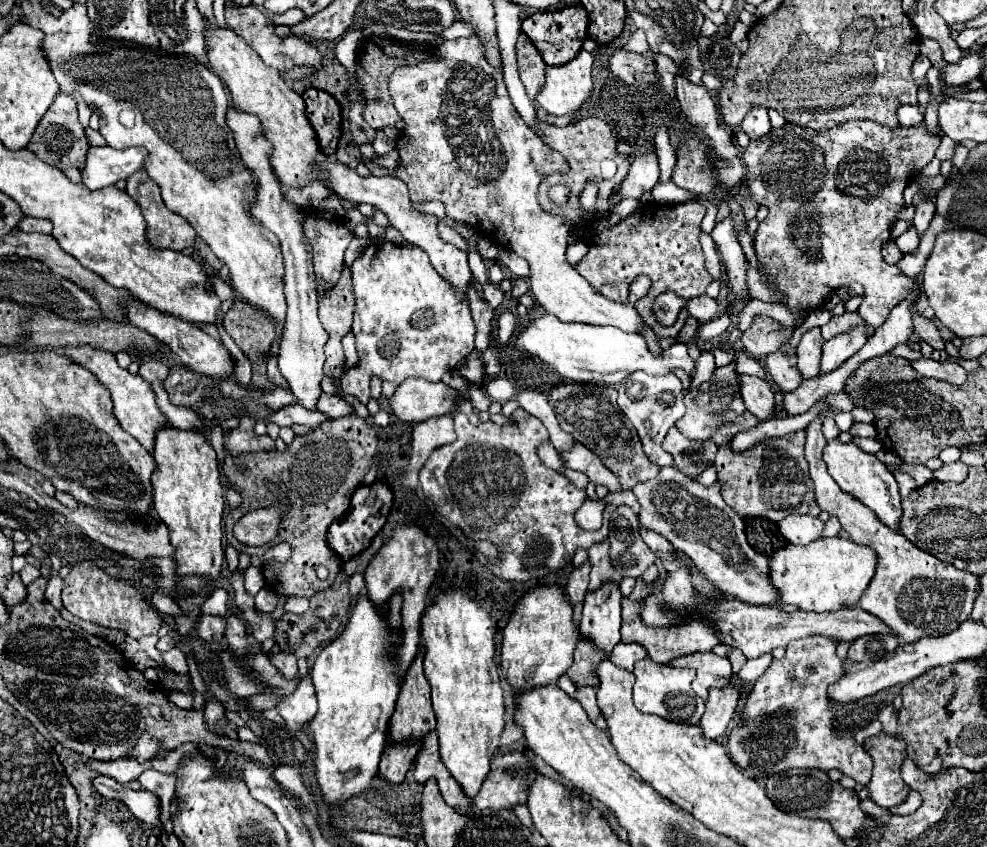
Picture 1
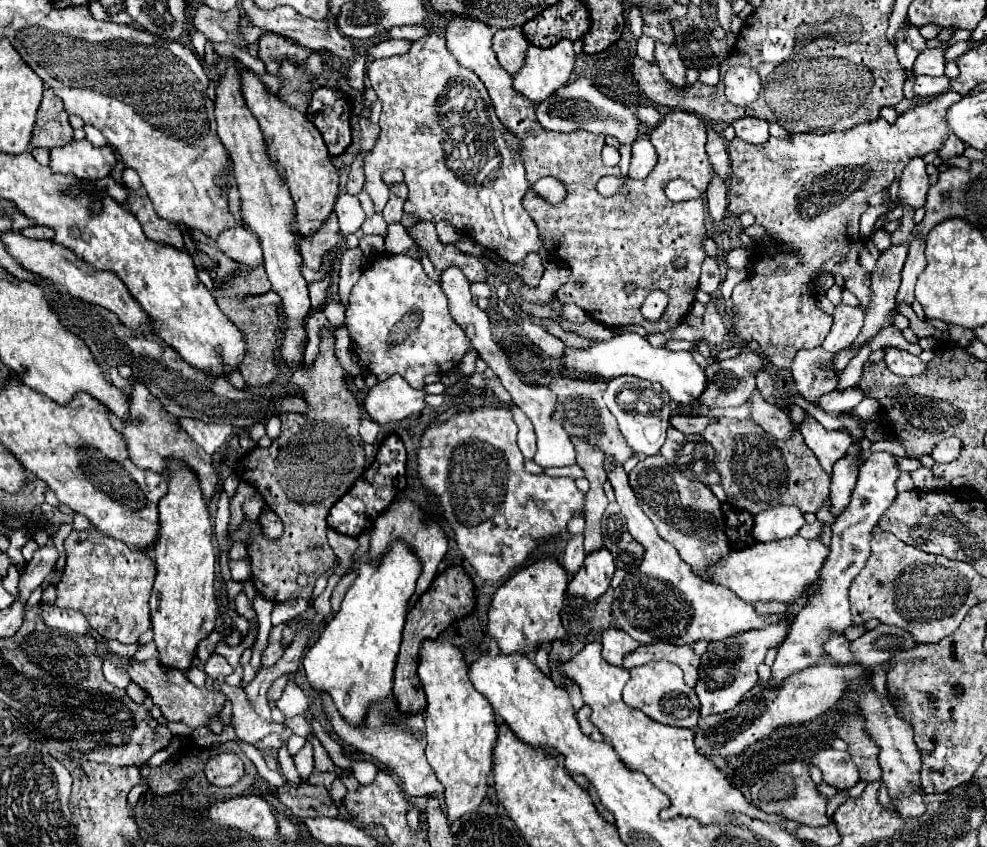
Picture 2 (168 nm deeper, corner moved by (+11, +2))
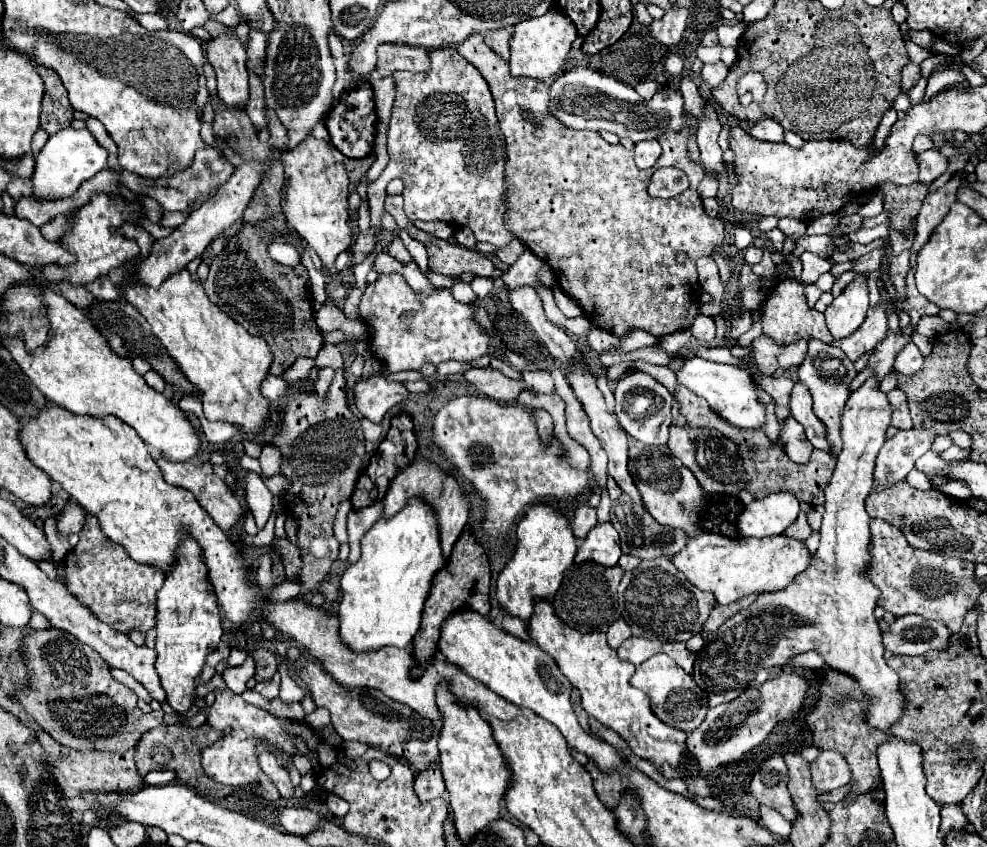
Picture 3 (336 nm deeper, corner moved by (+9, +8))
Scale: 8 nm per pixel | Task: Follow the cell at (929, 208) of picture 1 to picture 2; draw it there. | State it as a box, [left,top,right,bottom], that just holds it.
[899,158,929,208]

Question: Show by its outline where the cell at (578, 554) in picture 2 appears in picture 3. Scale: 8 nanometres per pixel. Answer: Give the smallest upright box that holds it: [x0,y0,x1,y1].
[573,502,597,540]

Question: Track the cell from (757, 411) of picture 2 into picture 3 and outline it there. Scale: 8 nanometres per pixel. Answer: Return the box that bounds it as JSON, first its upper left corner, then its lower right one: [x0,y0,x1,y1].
[781,418,813,464]

